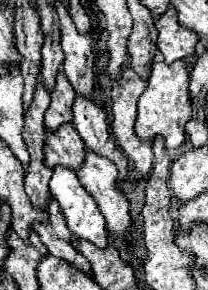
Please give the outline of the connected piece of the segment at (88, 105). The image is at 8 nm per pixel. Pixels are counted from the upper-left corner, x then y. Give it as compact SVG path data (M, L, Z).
M80 96L74 100L72 110L74 110L72 124L82 136L82 140L86 142L88 150L112 160L118 168L118 182L124 182L128 176L128 158L120 152L114 136L110 134L106 112L98 108L92 100L86 100Z

